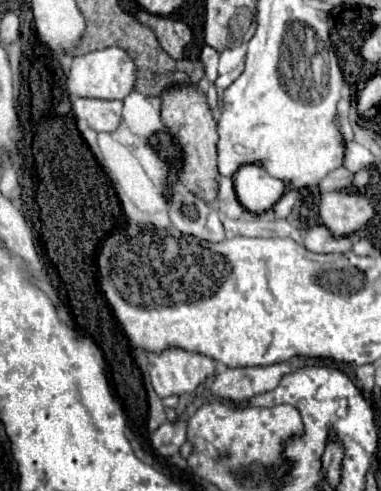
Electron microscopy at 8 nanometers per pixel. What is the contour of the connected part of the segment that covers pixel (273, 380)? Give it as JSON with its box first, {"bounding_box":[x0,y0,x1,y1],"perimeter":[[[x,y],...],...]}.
{"bounding_box":[210,362,292,402],"perimeter":[[[286,362],[268,364],[268,366],[226,368],[222,374],[216,376],[210,390],[216,398],[242,402],[262,392],[270,392],[270,388],[276,388],[282,376],[286,376],[286,372],[292,372],[292,368]]]}

